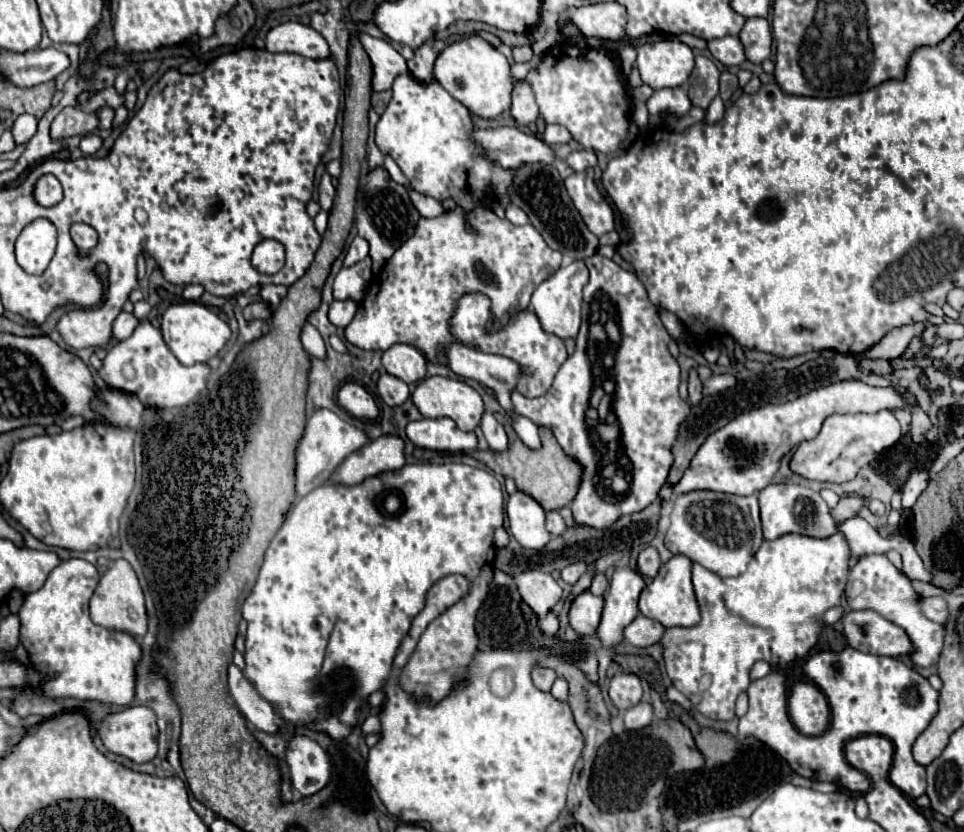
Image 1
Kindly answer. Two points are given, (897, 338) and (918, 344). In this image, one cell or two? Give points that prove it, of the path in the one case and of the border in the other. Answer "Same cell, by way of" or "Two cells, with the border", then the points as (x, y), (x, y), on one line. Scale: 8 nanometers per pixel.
Two cells, with the border (901, 357), (902, 353), (904, 353), (904, 351), (906, 350), (906, 347), (908, 347), (908, 345), (910, 344), (910, 341), (915, 336), (921, 335)

